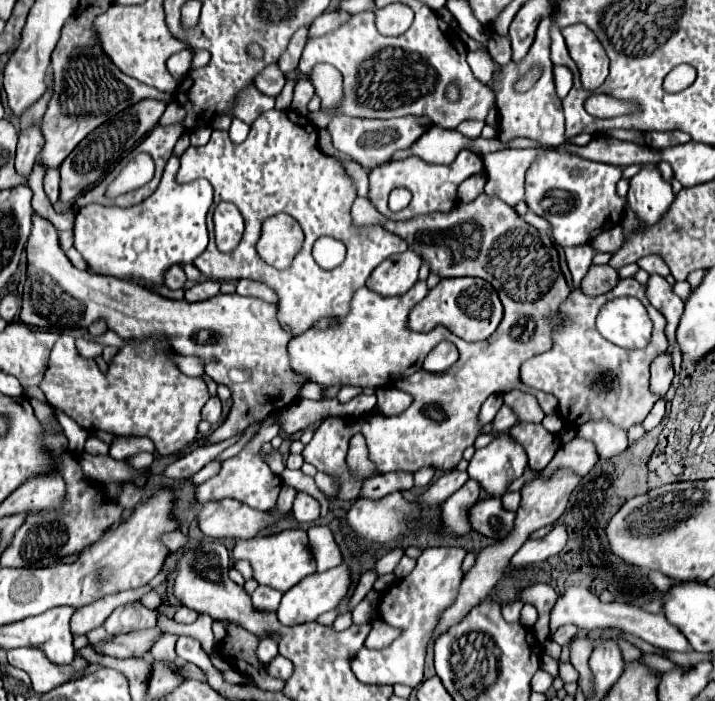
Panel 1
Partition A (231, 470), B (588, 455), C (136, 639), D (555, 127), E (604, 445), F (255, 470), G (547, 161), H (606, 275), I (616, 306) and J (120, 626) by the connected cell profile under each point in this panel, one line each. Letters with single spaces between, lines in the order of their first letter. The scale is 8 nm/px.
A F
B
C
D
E
G
H
I
J

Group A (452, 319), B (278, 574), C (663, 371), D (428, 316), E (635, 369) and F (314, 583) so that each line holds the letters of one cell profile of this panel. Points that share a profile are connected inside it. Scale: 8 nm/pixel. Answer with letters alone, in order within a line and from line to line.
A D
B
C
E
F

